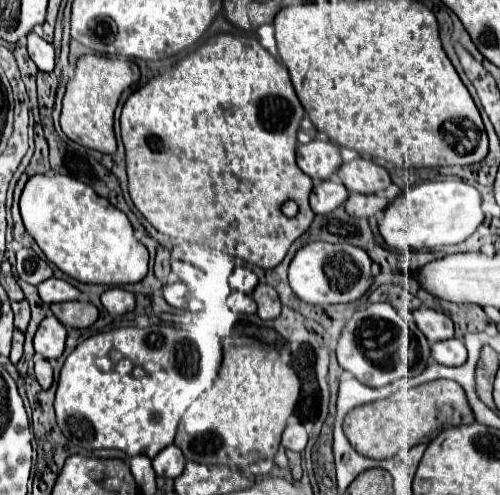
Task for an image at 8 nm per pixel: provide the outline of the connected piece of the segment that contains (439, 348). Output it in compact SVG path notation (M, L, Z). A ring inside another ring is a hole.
M450 339L450 341L440 341L432 345L432 357L440 365L448 367L460 367L468 359L468 351L460 339Z

